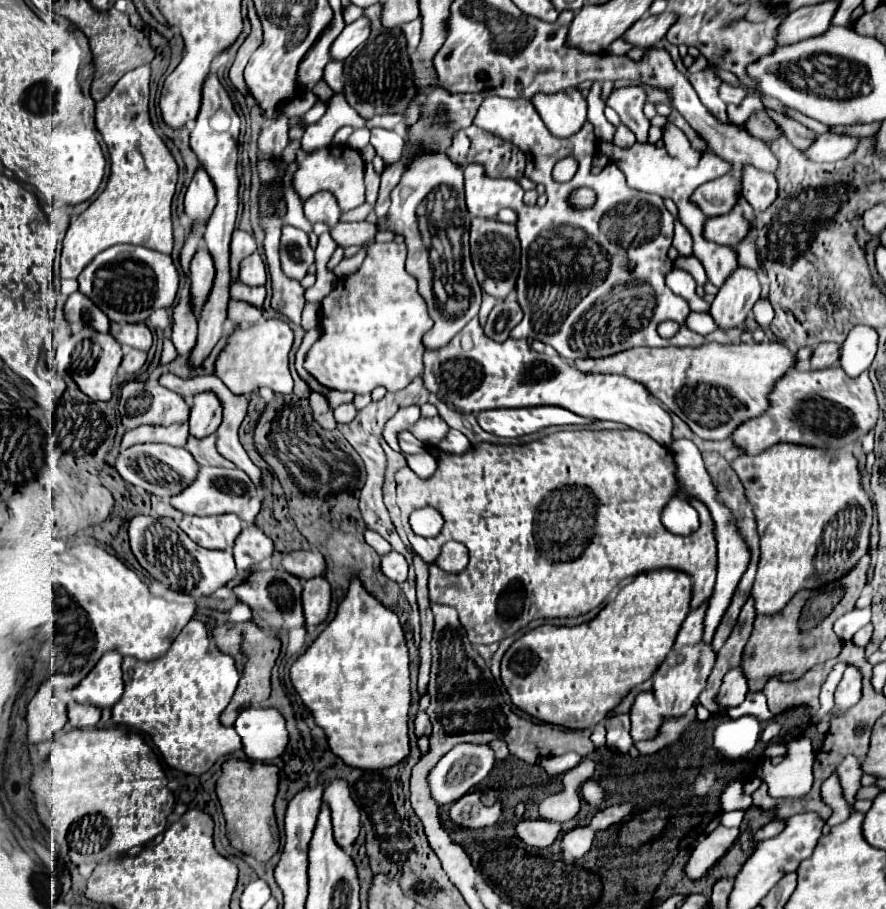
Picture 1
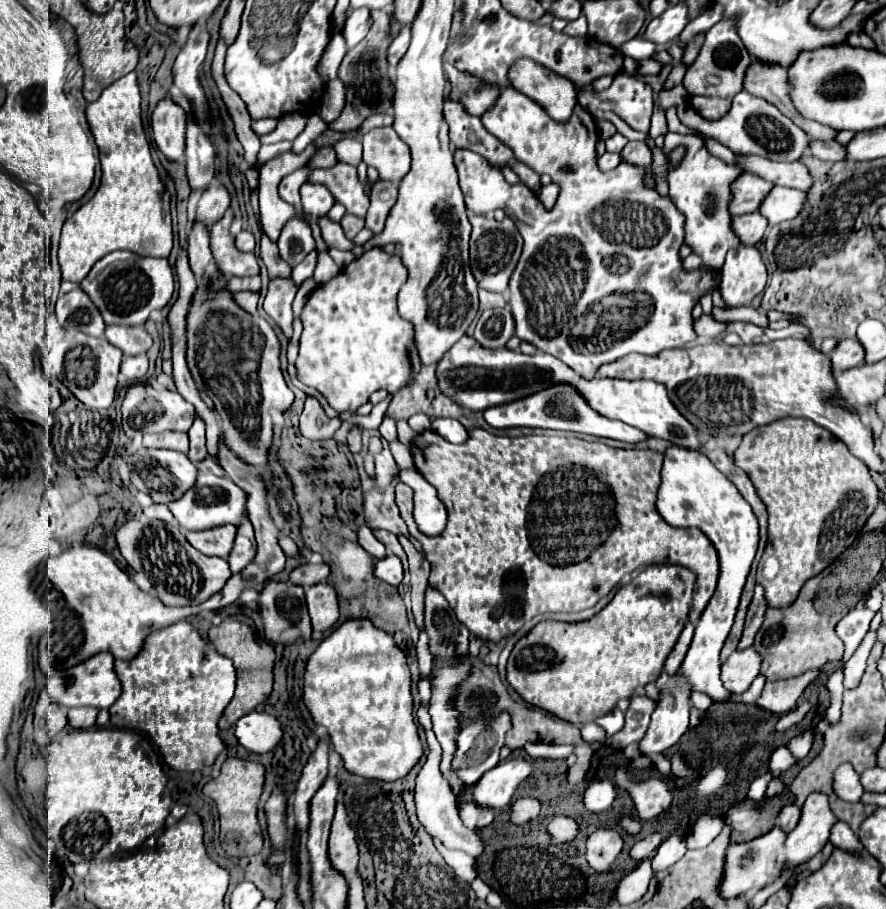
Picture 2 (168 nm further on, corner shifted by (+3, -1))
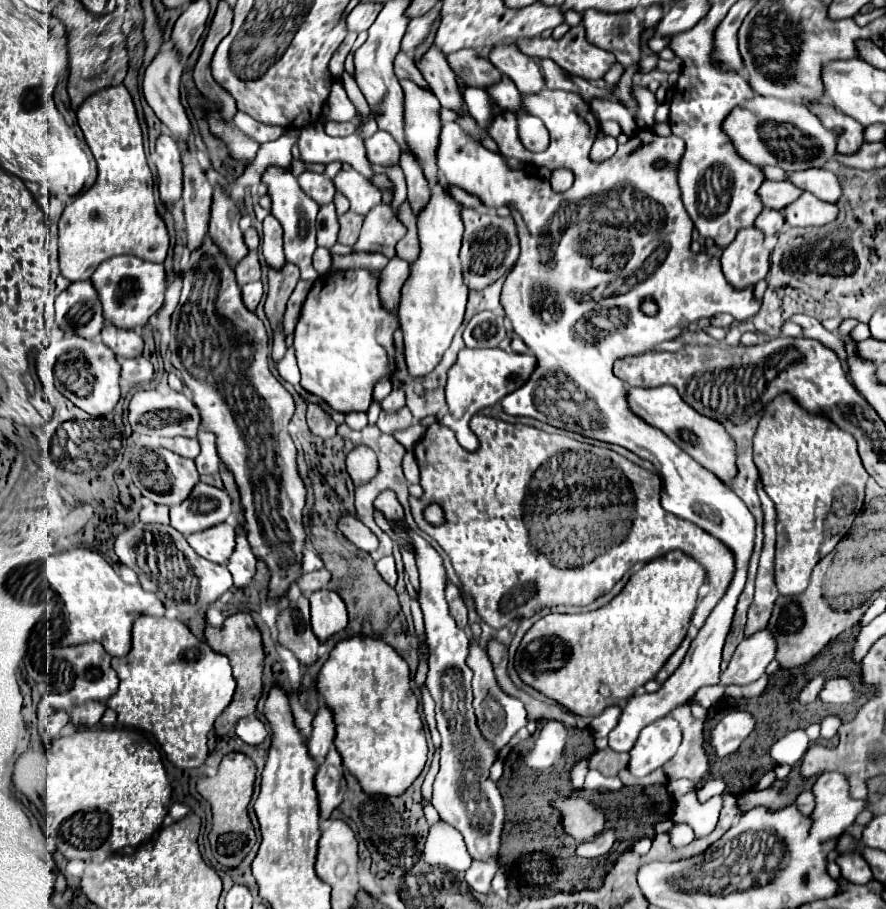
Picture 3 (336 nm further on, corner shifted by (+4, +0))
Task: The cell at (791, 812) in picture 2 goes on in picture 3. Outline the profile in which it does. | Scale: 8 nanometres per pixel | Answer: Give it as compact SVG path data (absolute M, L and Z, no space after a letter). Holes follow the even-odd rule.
M801 792L801 794L797 796L795 804L799 804L801 812L809 816L809 814L813 812L813 808L815 808L815 798L813 798L813 792Z

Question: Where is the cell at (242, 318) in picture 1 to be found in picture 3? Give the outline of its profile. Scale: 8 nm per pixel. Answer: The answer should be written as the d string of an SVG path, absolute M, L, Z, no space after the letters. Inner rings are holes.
M249 282L241 290L243 290L243 302L245 302L245 306L249 310L255 310L257 304L259 304L259 300L261 300L261 296L263 296L263 284L261 282Z

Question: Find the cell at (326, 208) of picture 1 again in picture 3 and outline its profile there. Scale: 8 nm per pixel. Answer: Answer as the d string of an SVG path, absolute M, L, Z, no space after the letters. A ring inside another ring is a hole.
M307 170L299 176L299 186L303 188L305 194L315 198L315 202L319 202L321 206L327 204L327 202L333 202L335 186L325 174L317 174L317 172Z

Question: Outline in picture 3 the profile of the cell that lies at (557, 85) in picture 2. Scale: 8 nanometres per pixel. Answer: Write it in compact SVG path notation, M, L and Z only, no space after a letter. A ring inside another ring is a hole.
M495 44L489 52L489 60L501 74L509 76L523 94L537 94L545 88L539 62L523 54L517 44Z

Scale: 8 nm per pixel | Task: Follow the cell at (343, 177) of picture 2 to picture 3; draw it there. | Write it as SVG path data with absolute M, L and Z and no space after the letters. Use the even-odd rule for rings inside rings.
M341 170L335 178L333 184L339 192L343 192L349 202L351 202L351 210L357 214L367 214L373 206L381 204L381 190L371 184L367 178L363 178L359 172L351 170Z

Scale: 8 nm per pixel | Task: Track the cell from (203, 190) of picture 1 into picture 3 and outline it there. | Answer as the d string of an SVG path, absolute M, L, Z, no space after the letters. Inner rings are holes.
M175 48L159 50L155 54L155 58L151 60L151 64L145 68L143 94L145 94L147 104L153 108L157 118L171 132L171 136L177 138L177 142L183 142L183 146L187 146L187 134L191 130L191 124L189 124L185 108L181 106L181 100L179 100L179 78L181 78L181 72L183 72L183 60L181 60L181 54Z

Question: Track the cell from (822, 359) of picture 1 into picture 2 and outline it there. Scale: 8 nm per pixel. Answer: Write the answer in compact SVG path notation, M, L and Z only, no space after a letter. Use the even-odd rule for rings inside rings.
M844 339L836 345L834 355L830 357L832 361L832 375L838 371L846 371L864 359L864 349L860 347L858 339Z

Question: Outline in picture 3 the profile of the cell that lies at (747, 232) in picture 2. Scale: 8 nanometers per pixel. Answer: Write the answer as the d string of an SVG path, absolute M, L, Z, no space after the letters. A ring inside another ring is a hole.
M765 208L763 214L759 214L759 218L755 220L755 226L759 226L759 230L763 230L767 236L777 234L783 228L783 224L785 224L783 212L771 208Z

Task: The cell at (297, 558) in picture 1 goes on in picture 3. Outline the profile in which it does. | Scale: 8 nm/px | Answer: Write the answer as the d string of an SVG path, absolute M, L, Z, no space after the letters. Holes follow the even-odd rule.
M323 568L323 570L317 570L317 572L311 572L311 574L303 574L301 578L299 578L299 582L297 582L297 586L301 588L301 592L305 594L305 596L309 596L309 594L313 594L315 590L321 590L321 588L327 588L327 584L329 584L329 580L331 580L331 574Z

